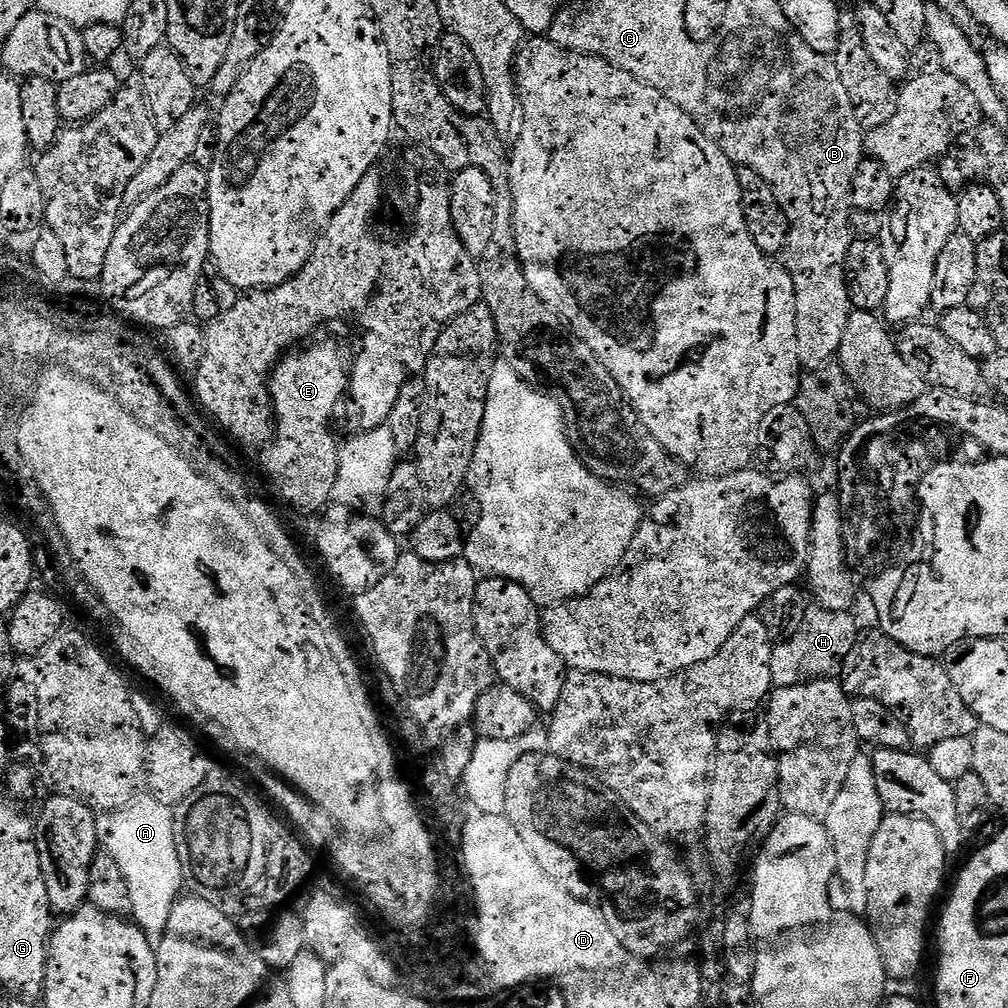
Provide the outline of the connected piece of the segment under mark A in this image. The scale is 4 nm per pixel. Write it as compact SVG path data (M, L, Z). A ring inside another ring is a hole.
M144 794L133 800L129 807L97 819L99 843L103 851L118 862L130 886L131 915L150 938L163 936L170 910L178 896L176 891L186 881L186 864L178 843L178 816L172 812L175 812L173 805L163 804L151 794Z

